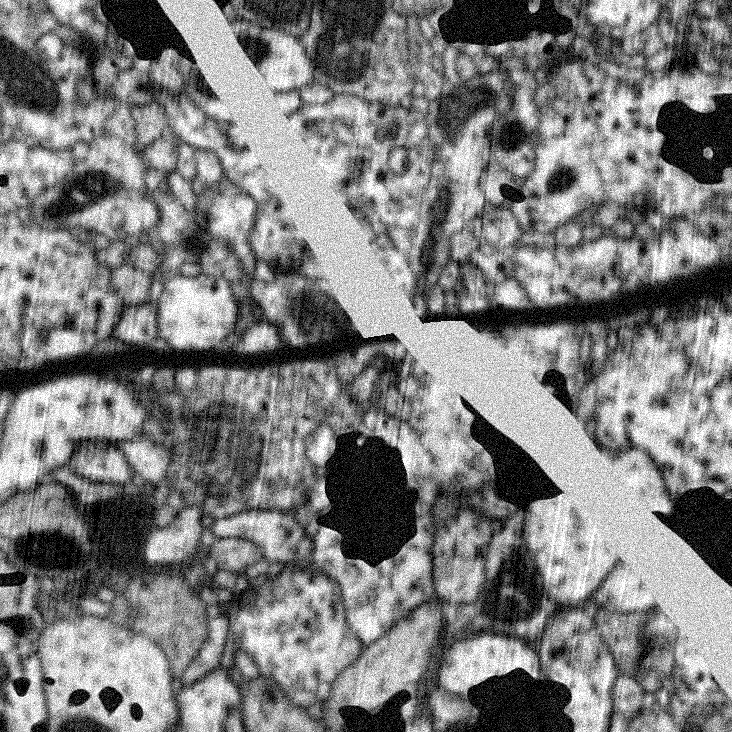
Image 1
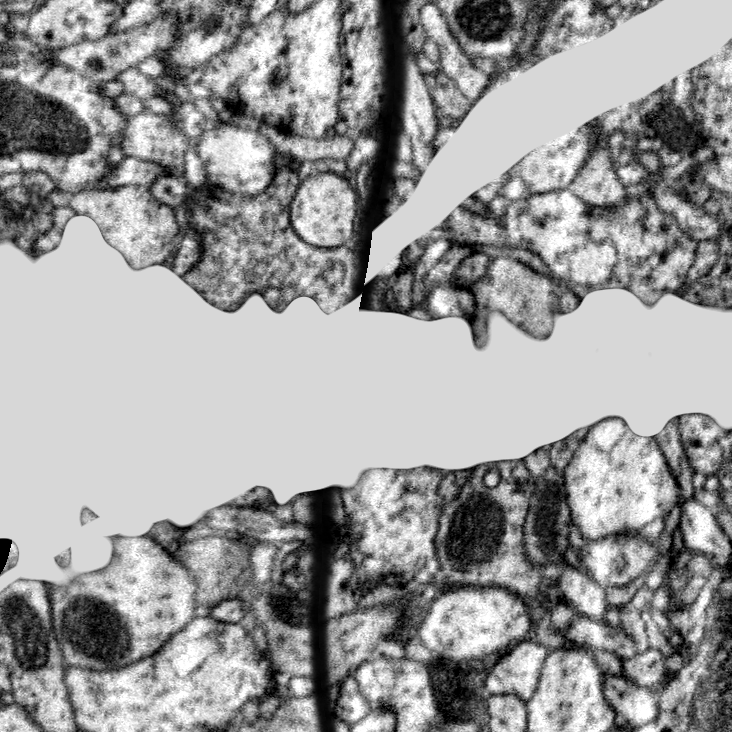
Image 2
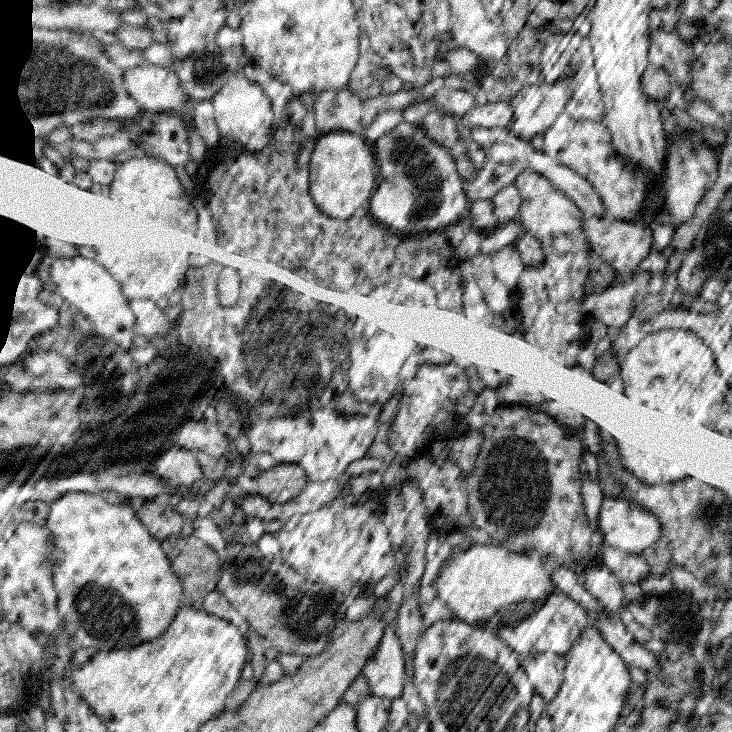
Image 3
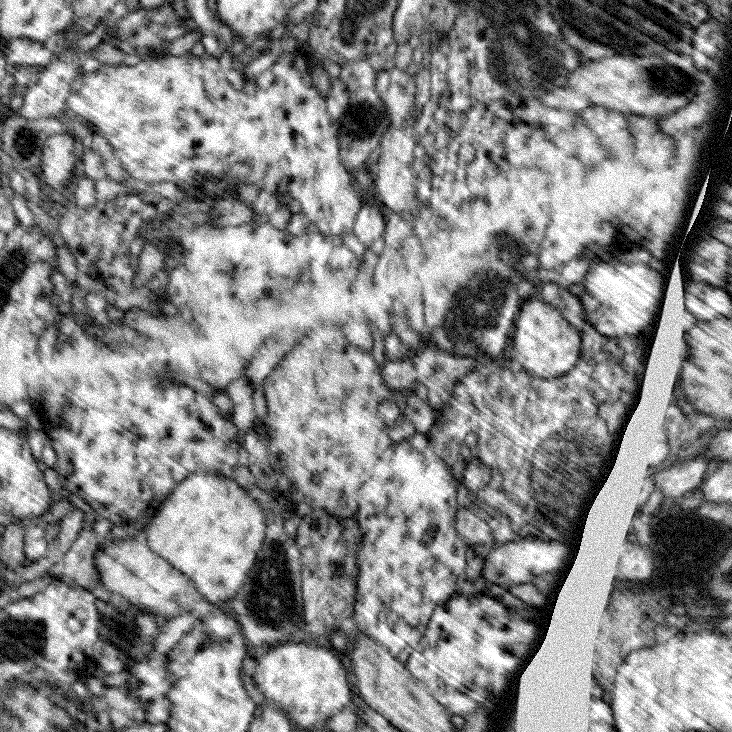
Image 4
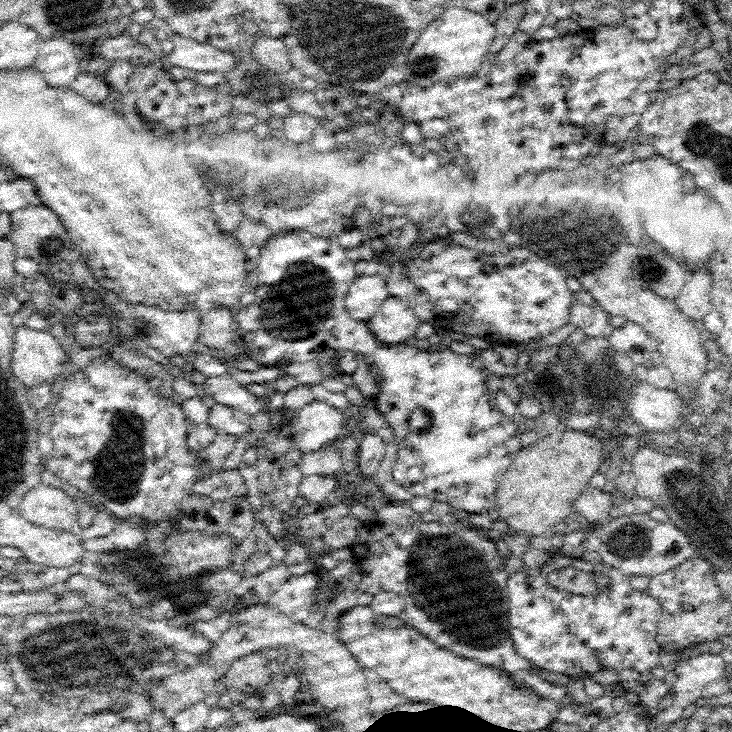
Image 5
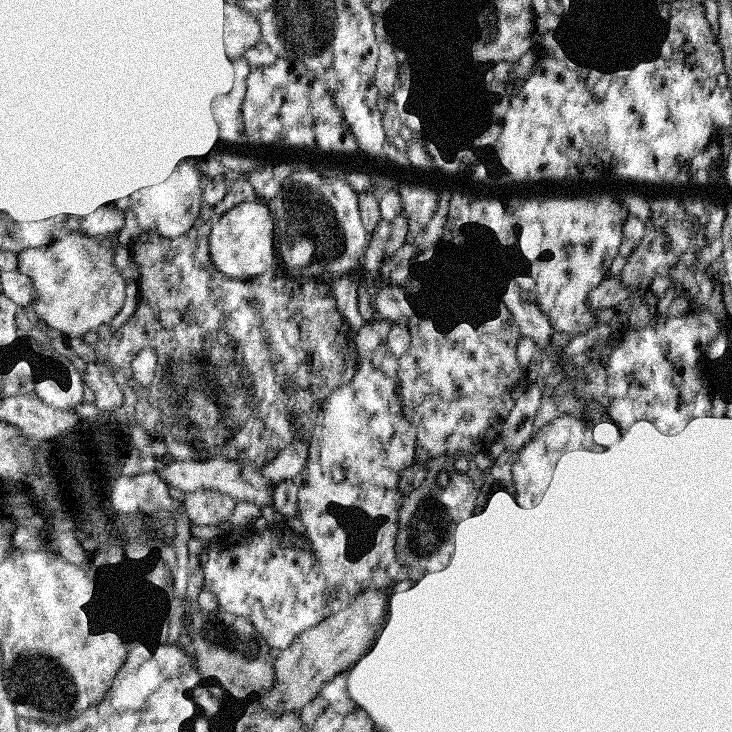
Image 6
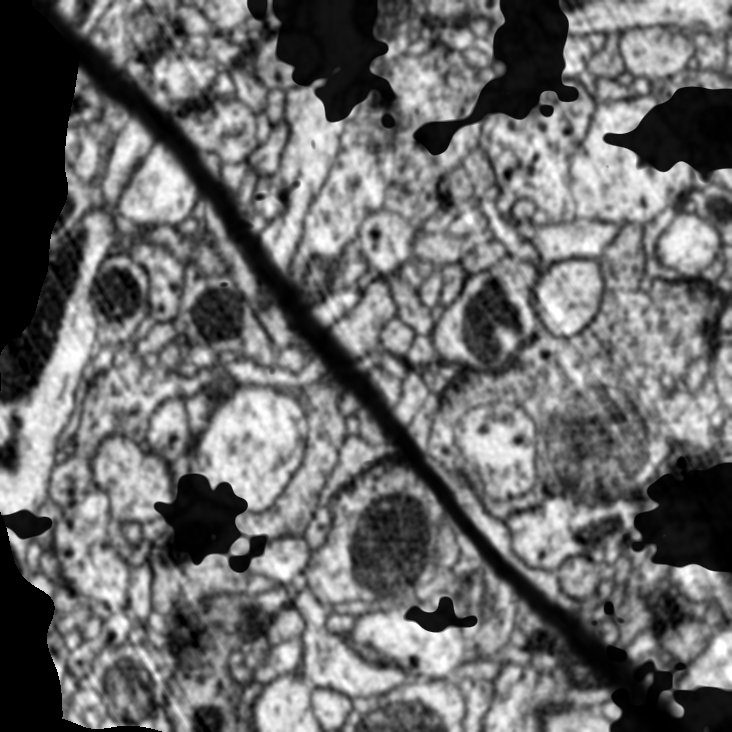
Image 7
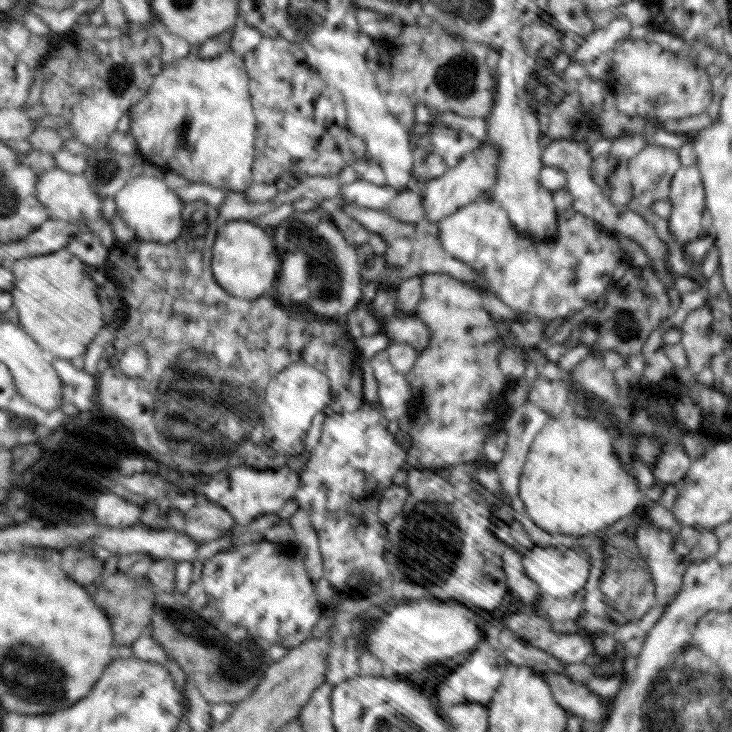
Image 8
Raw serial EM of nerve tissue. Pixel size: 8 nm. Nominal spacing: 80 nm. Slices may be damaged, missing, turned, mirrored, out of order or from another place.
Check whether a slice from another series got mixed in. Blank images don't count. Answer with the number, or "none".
5

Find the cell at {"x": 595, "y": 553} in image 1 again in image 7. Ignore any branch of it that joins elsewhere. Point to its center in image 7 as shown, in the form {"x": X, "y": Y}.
{"x": 255, "y": 440}

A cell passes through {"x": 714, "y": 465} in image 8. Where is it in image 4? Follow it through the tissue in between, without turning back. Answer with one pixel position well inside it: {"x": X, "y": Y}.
{"x": 1, "y": 476}

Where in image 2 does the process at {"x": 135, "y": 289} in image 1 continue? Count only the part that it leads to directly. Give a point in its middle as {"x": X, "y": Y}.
{"x": 149, "y": 138}

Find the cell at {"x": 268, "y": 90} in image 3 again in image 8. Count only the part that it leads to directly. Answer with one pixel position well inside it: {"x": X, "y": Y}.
{"x": 188, "y": 192}

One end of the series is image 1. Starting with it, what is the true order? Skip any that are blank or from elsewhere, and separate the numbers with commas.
1, 4, 6, 2, 8, 3, 7

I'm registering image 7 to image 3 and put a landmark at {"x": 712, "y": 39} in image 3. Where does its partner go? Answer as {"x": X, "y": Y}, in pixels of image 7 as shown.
{"x": 208, "y": 155}

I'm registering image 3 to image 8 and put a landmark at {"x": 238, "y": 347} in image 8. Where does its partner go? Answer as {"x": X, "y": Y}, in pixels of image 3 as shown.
{"x": 332, "y": 270}

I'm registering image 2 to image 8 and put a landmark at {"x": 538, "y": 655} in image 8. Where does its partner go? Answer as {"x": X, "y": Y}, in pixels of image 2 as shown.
{"x": 583, "y": 647}

